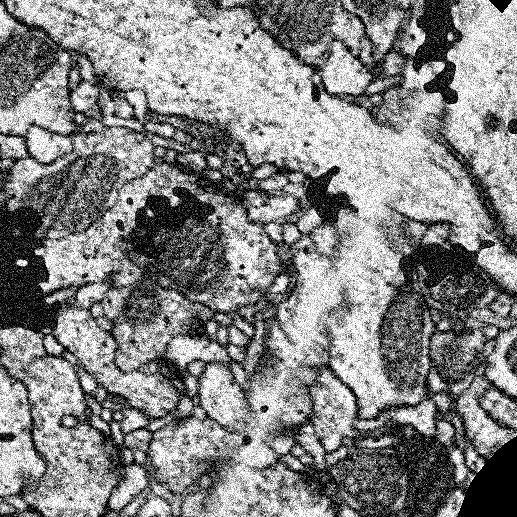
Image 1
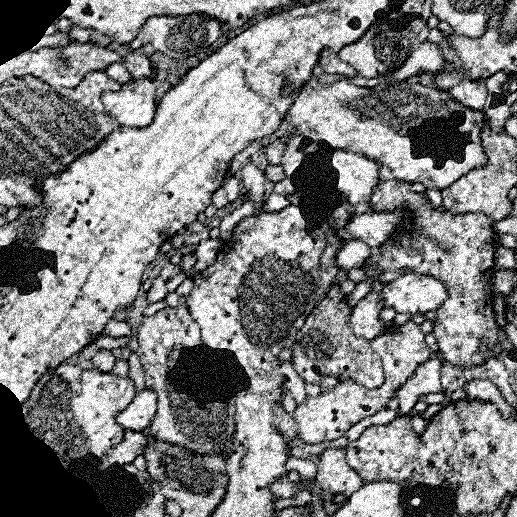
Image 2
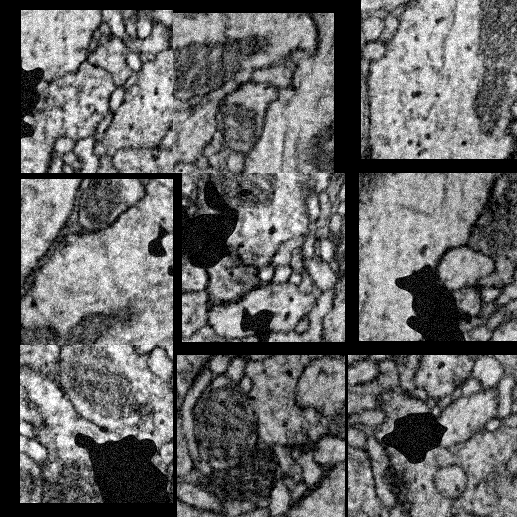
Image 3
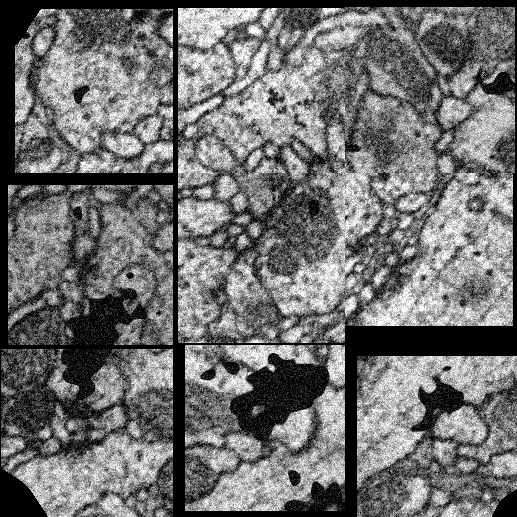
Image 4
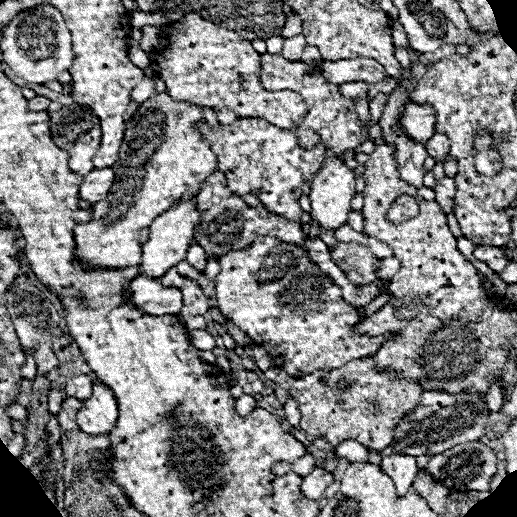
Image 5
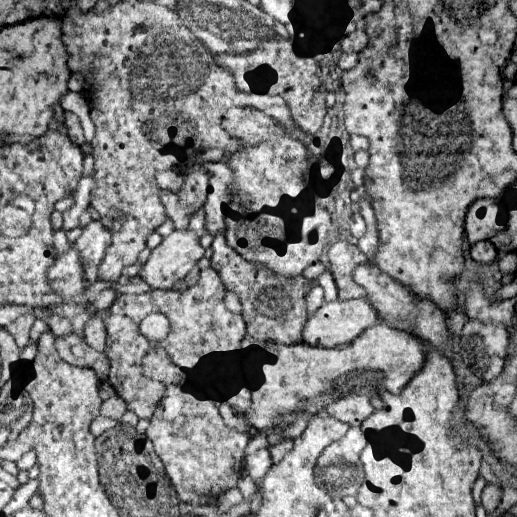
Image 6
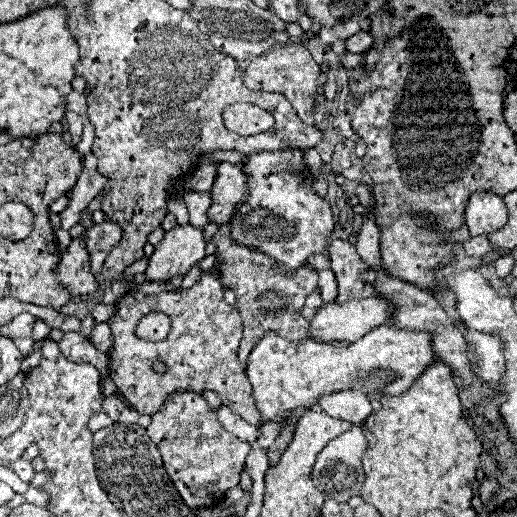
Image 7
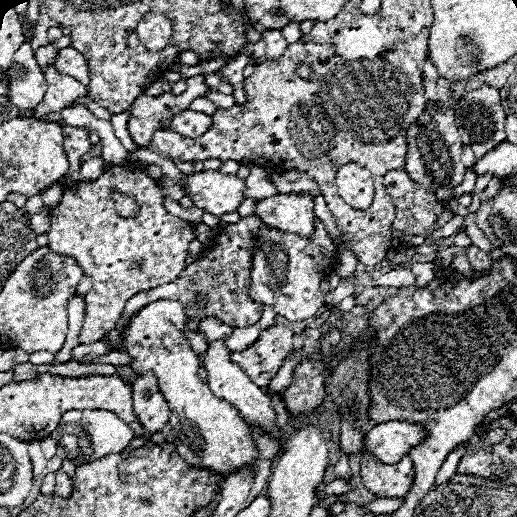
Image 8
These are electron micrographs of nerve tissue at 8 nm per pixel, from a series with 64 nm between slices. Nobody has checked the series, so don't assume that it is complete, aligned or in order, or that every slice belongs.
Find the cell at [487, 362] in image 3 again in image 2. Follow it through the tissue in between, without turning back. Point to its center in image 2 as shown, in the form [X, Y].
[366, 315]

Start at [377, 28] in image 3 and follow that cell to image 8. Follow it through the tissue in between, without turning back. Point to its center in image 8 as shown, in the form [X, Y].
[479, 261]

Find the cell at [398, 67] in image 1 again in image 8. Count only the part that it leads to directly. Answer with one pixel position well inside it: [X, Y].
[350, 445]

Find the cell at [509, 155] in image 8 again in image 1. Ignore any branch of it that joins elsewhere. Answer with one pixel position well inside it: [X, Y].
[44, 147]

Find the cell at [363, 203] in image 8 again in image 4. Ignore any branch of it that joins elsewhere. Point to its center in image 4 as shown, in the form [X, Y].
[328, 230]

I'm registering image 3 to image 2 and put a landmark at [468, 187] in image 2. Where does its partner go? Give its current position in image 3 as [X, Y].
[288, 374]

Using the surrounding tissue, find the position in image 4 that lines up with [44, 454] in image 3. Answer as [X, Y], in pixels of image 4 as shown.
[301, 172]

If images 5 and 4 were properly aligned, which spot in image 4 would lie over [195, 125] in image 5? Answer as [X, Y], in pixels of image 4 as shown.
[157, 366]

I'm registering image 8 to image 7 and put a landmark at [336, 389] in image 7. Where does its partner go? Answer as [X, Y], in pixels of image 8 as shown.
[156, 395]

